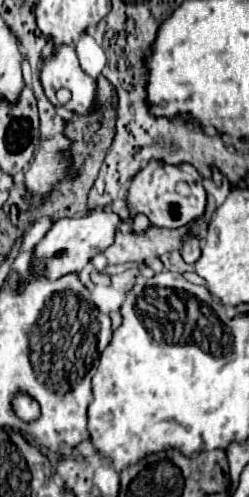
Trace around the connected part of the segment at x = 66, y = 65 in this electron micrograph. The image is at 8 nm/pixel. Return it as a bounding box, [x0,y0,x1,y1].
[40,46,96,116]

